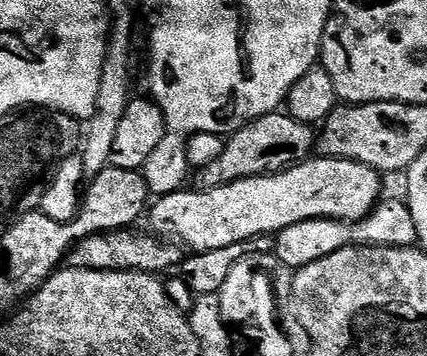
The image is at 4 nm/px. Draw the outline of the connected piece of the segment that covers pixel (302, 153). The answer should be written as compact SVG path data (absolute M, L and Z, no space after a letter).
M285 111L269 112L245 124L226 140L224 150L220 150L220 158L216 162L208 162L208 166L200 169L201 187L219 188L222 184L231 184L253 176L269 176L275 172L283 172L294 164L301 164L315 151L316 132L311 125L296 122Z

